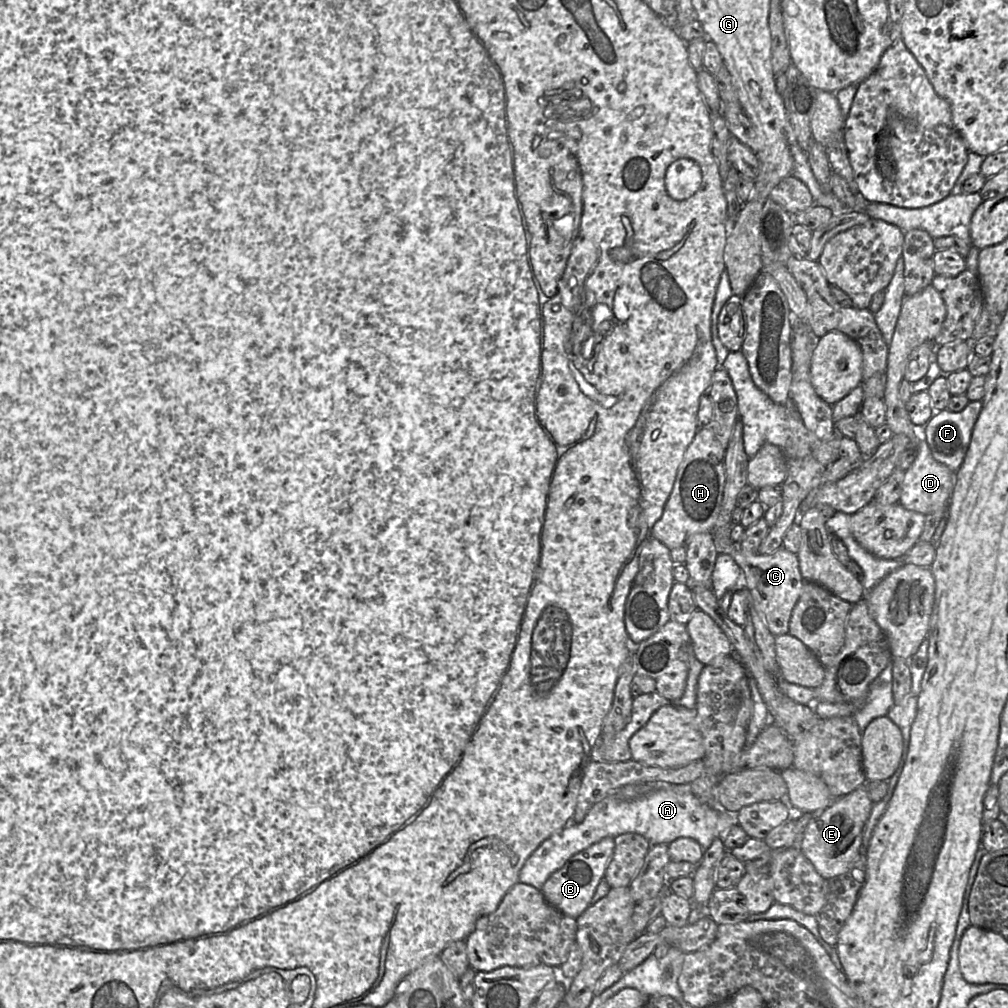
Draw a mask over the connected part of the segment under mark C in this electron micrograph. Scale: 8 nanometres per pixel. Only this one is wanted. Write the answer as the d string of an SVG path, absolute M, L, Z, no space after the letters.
M733 523L713 529L713 540L718 554L730 555L742 570L742 585L748 590L754 601L757 612L762 616L769 631L774 637L789 633L792 611L798 602L804 579L802 578L797 554L784 548L769 555L743 552L739 544L731 539Z

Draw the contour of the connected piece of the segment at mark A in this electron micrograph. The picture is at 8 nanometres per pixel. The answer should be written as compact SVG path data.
M688 784L655 789L659 790L636 800L626 801L608 795L594 804L582 822L569 823L541 843L521 868L518 882L541 891L546 880L562 868L569 858L605 837L637 833L644 836L651 845L669 845L678 838L687 837L697 841L706 850L715 838L723 836L730 827L737 825L735 814L702 803L693 795Z

